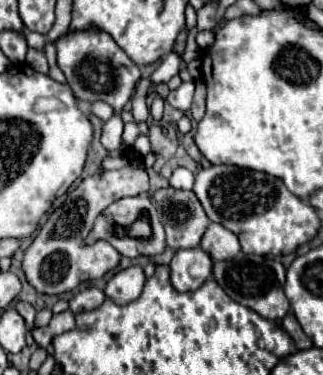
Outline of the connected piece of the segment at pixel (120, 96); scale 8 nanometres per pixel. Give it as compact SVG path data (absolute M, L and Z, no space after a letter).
M86 30L66 34L56 42L58 68L64 72L68 86L80 100L94 102L102 100L114 110L122 110L132 98L134 86L140 80L140 68L116 46L116 42L106 32Z

